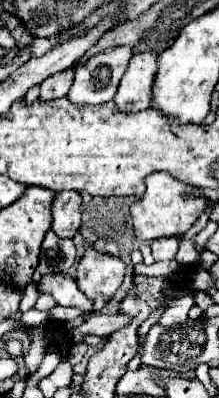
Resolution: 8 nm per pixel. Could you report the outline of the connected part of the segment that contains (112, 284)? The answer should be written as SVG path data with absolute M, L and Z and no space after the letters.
M90 246L82 254L76 270L76 282L80 290L94 302L94 308L100 310L104 300L114 296L120 288L126 274L126 264L112 254L98 252Z

